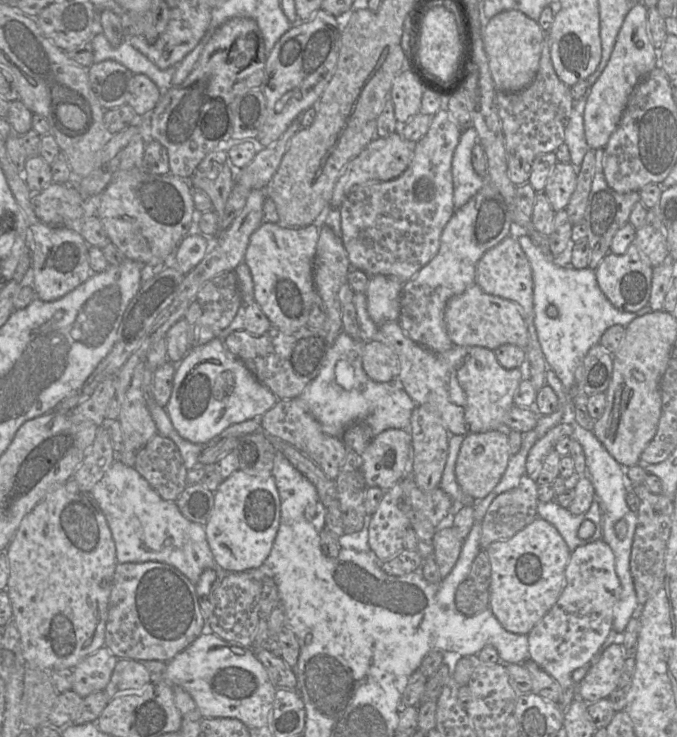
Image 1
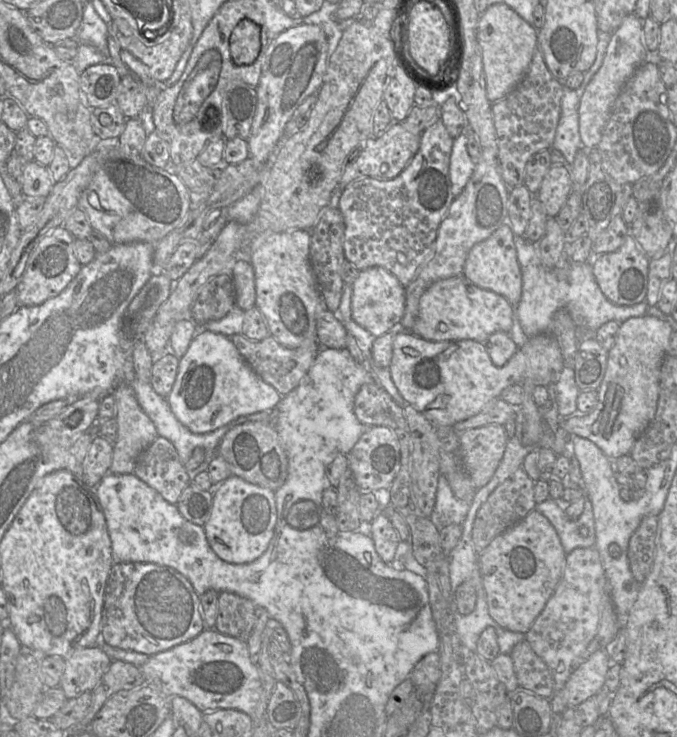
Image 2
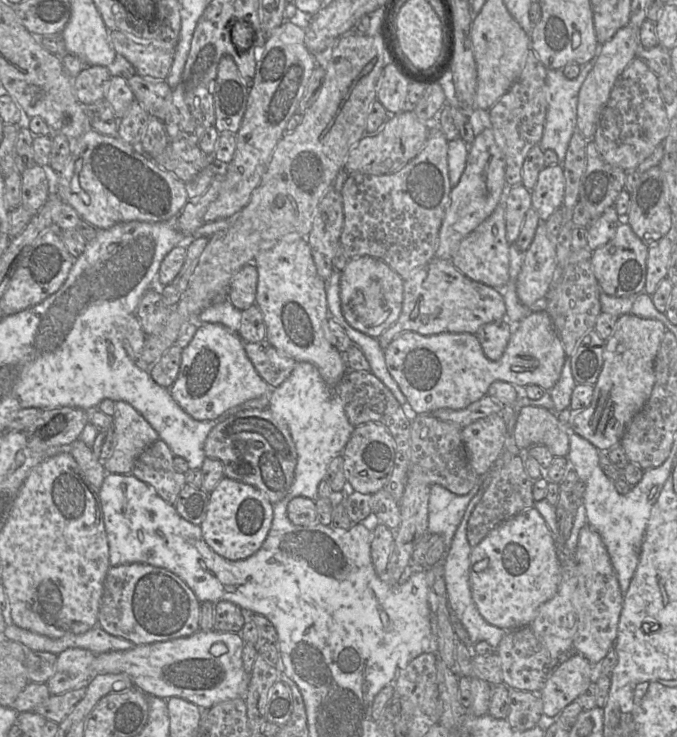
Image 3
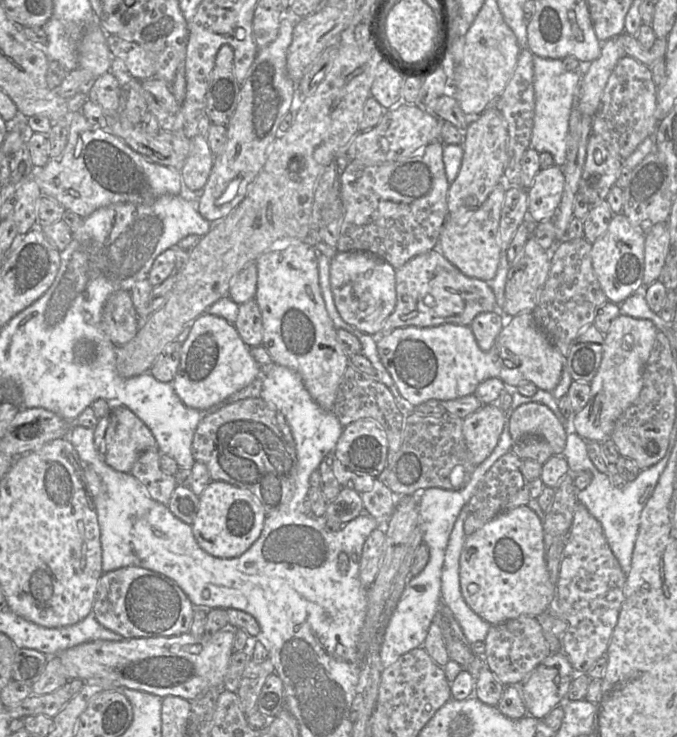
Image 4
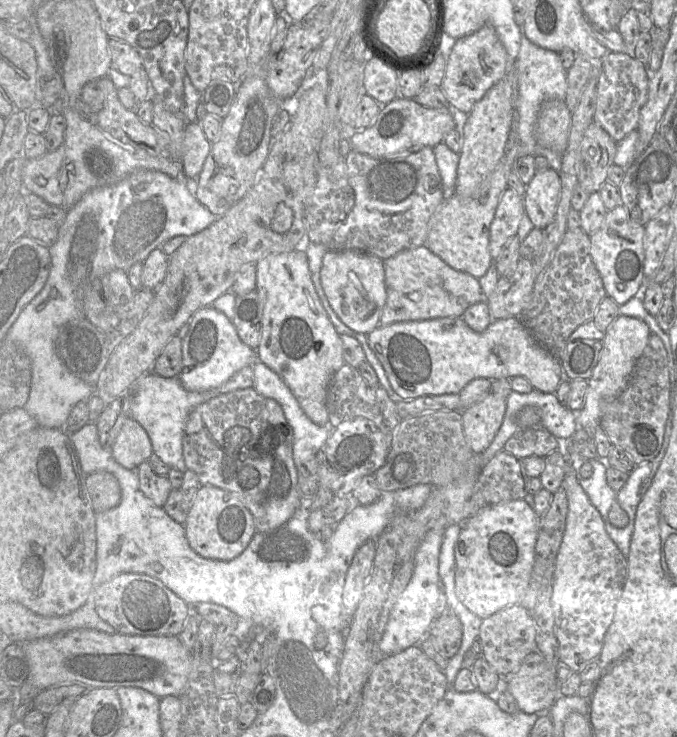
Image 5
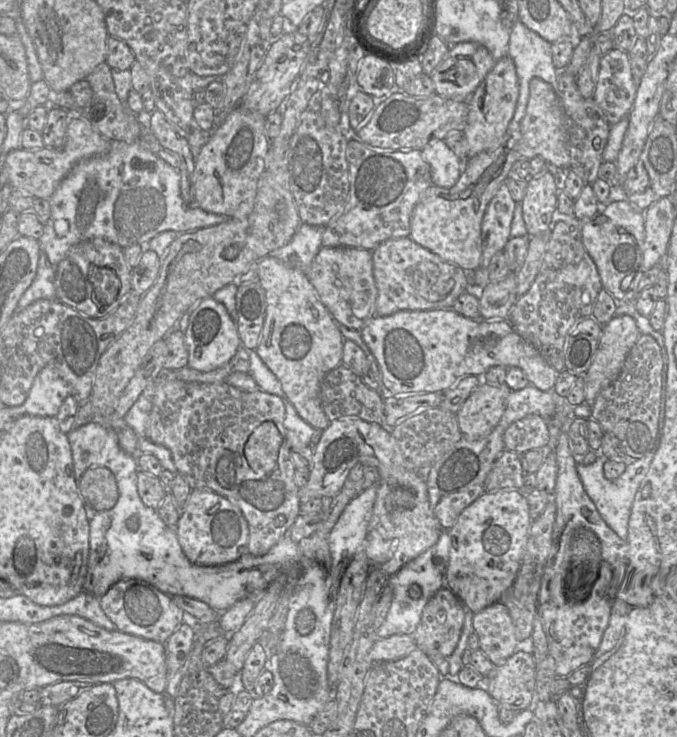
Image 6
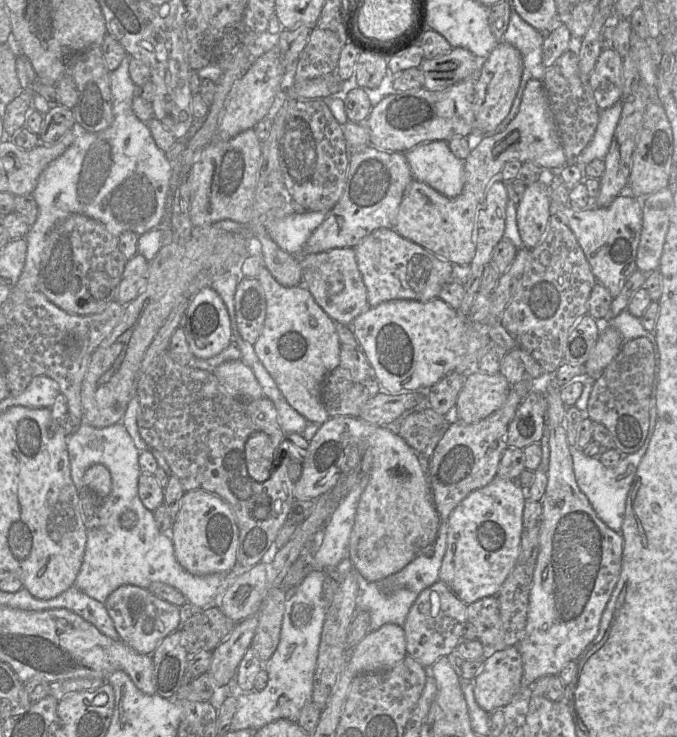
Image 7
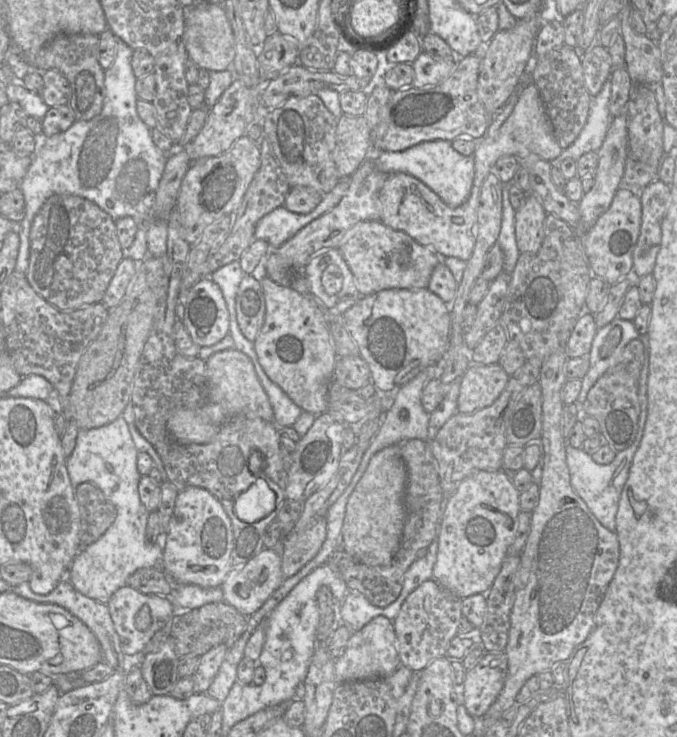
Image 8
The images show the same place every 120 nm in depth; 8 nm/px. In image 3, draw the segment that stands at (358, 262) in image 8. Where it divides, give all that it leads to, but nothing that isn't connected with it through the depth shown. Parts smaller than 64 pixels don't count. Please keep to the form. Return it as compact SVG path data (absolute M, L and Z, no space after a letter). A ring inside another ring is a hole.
M434 257L404 280L402 310L397 321L377 339L382 349L405 331L429 336L442 332L476 334L484 324L506 318L503 295L495 288L473 281L449 260Z

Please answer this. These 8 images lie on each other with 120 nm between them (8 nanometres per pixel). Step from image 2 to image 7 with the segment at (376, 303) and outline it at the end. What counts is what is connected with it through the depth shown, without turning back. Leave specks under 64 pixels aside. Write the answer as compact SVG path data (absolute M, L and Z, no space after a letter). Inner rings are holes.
M352 247L299 256L303 285L328 316L341 324L351 325L354 319L369 308L367 289L358 269Z

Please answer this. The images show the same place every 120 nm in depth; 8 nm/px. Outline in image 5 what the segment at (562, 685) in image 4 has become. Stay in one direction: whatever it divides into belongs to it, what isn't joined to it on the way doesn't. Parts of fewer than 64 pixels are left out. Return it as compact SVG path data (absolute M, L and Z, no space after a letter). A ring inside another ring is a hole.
M538 651L528 654L519 670L506 679L507 691L527 714L547 713L560 695L556 670Z

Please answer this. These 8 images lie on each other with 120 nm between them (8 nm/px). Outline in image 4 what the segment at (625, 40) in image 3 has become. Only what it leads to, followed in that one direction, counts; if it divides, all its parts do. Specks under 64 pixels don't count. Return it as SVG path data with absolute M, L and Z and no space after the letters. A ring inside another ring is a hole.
M615 38L603 42L600 56L591 62L580 82L578 107L582 115L594 116L607 81L623 56L626 55Z

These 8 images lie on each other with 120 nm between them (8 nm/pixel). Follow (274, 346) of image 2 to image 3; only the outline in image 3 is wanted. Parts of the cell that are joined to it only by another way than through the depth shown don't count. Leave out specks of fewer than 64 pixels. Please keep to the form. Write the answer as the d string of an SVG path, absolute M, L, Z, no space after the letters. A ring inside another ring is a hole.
M266 339L257 343L244 342L243 347L257 373L271 389L281 385L297 363L281 354Z

